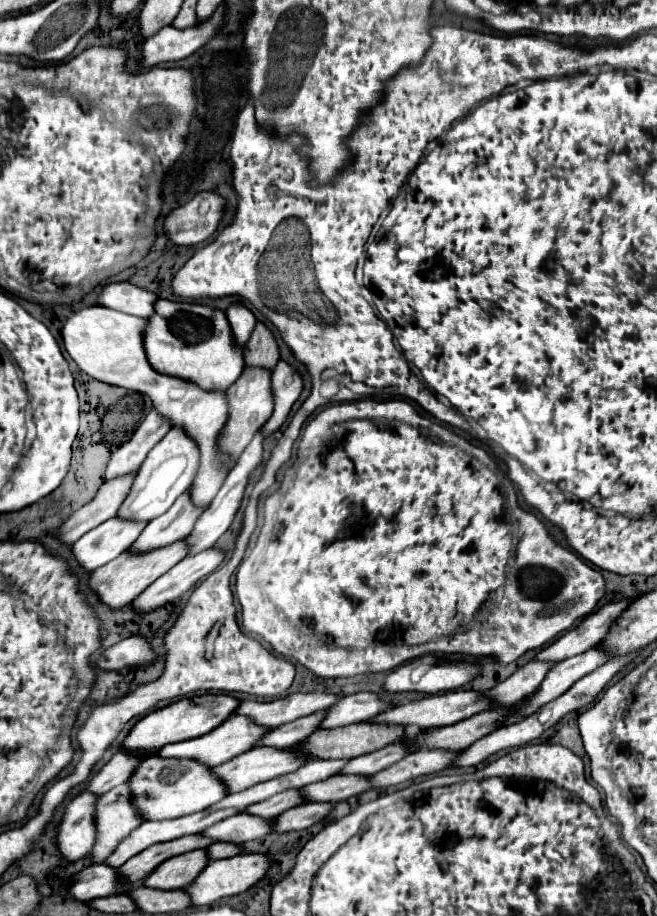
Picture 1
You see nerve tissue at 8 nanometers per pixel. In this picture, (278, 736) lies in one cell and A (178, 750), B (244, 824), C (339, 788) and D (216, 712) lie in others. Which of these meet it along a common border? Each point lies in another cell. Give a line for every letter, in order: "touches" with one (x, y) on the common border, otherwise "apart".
A: touches (261, 737)
B: apart
C: apart
D: apart

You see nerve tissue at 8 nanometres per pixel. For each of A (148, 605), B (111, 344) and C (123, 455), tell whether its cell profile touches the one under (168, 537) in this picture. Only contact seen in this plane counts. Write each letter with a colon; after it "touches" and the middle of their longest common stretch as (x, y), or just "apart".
A: apart
B: touches (192, 503)
C: apart

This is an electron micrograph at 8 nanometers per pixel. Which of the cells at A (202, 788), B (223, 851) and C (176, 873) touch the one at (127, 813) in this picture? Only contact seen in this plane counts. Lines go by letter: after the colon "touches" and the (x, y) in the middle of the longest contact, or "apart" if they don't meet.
A: touches (131, 803)
B: apart
C: apart

